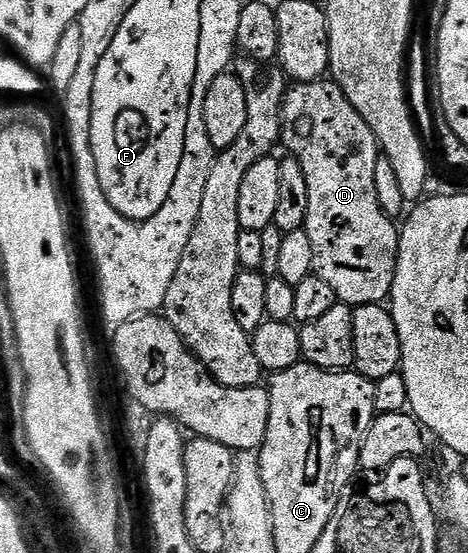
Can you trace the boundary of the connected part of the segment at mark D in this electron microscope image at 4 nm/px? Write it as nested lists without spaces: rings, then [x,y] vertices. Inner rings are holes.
[[[324,77],[322,79],[314,79],[311,83],[296,82],[294,85],[288,86],[287,93],[283,96],[283,134],[281,136],[281,143],[284,148],[287,146],[286,154],[290,156],[290,158],[296,159],[301,165],[301,169],[305,169],[305,182],[309,184],[309,213],[307,214],[307,225],[305,230],[309,237],[309,241],[313,245],[314,275],[321,277],[321,281],[327,282],[327,284],[333,288],[333,293],[338,302],[345,303],[352,309],[360,307],[361,305],[369,305],[370,303],[383,303],[391,294],[396,271],[400,270],[400,228],[397,226],[394,218],[386,215],[385,210],[383,210],[377,199],[374,173],[376,172],[377,161],[381,152],[379,150],[379,142],[375,139],[373,129],[369,129],[369,125],[365,125],[361,113],[357,113],[357,109],[353,109],[353,105],[349,105],[349,97],[345,97],[343,90],[341,90],[341,88],[330,78]]]

